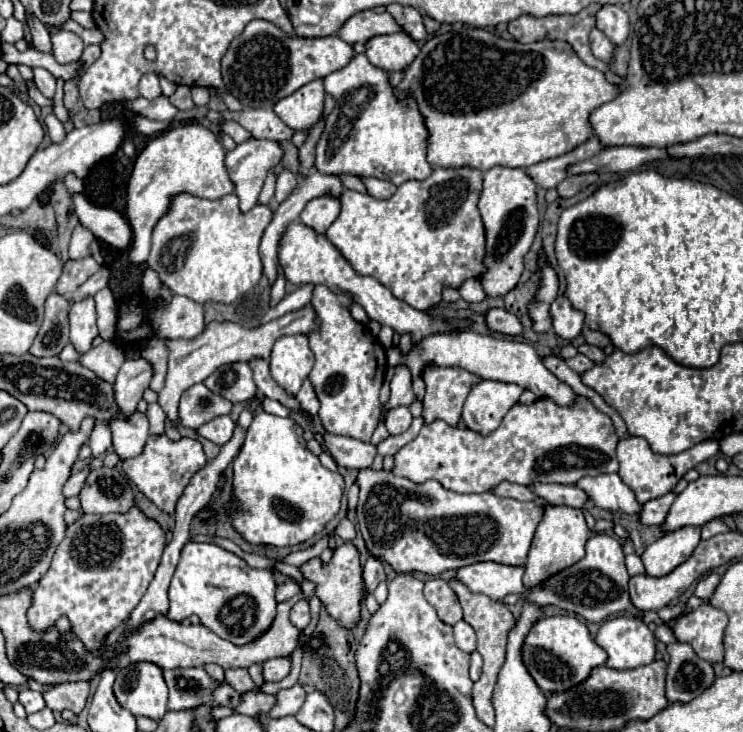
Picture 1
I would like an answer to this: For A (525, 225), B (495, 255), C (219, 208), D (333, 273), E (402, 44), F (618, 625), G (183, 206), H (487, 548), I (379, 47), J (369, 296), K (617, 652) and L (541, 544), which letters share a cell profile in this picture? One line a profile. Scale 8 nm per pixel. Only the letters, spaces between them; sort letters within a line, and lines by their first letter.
A B
C G
D J
E I
F K
H
L

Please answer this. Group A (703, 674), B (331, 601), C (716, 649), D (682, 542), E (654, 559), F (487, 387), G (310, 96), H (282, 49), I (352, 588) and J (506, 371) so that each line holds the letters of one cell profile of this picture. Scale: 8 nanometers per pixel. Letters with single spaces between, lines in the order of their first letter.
A
B I
C
D E
F
G
H
J

